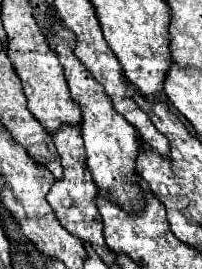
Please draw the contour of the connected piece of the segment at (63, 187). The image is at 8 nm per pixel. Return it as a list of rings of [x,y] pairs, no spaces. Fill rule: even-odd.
[[[61,127],[57,133],[53,133],[53,143],[59,151],[61,165],[63,165],[63,179],[55,181],[53,189],[47,195],[49,205],[53,207],[59,223],[77,239],[83,243],[89,243],[95,249],[105,249],[105,237],[103,237],[103,221],[95,205],[95,197],[99,193],[93,175],[89,173],[87,167],[87,157],[85,157],[85,145],[79,127]]]

